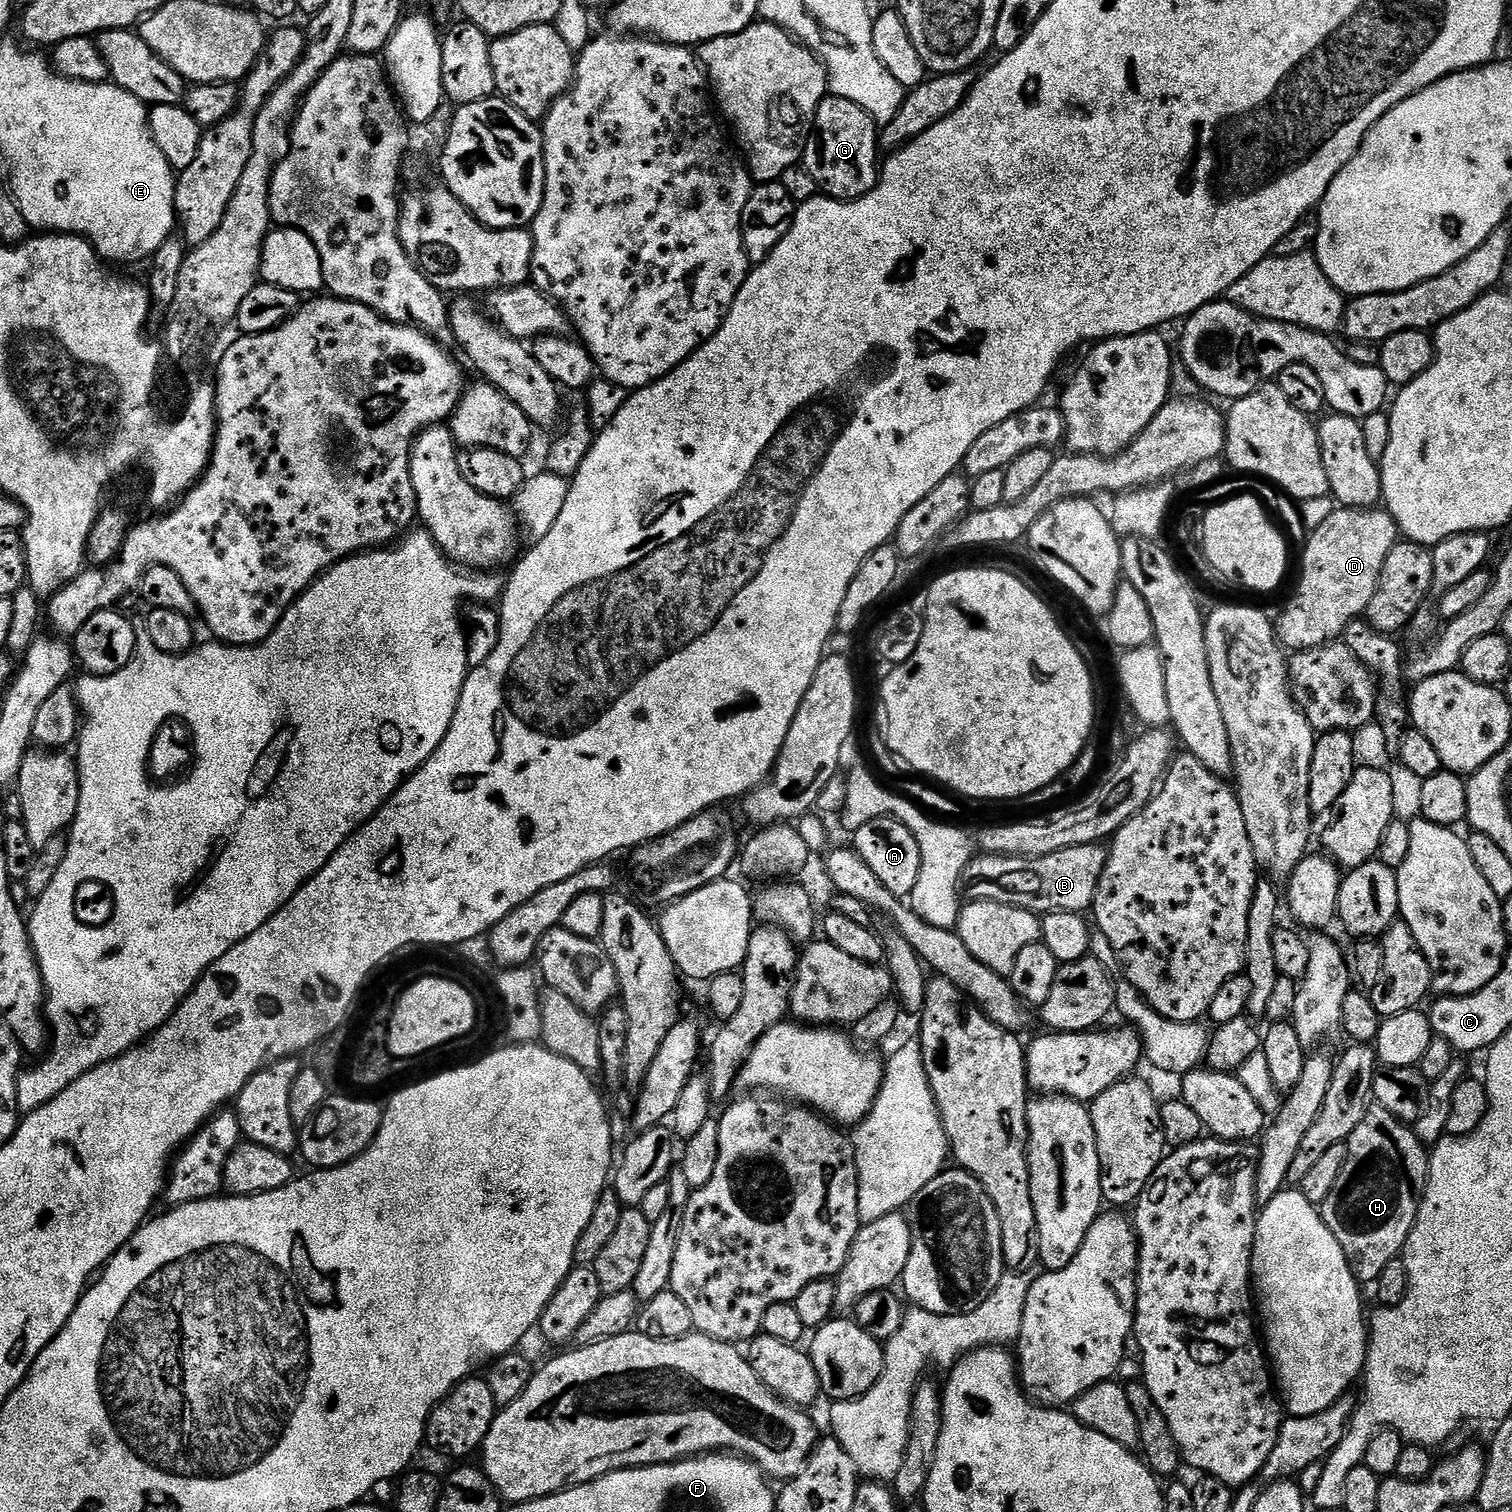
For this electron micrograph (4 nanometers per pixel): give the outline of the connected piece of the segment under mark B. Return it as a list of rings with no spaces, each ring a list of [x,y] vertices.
[[[1100,844],[1074,846],[1046,854],[1040,858],[1021,856],[973,855],[972,861],[962,870],[960,887],[969,892],[972,900],[993,900],[1010,906],[1025,908],[1037,914],[1045,912],[1087,913],[1091,909],[1098,878],[1108,861],[1109,849]]]

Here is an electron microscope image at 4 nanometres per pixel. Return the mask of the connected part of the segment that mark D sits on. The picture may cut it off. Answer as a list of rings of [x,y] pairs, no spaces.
[[[1380,506],[1337,507],[1311,532],[1300,560],[1300,593],[1285,606],[1280,621],[1277,619],[1274,624],[1281,645],[1293,653],[1339,641],[1346,626],[1367,613],[1382,574],[1382,562],[1401,539],[1395,518]]]

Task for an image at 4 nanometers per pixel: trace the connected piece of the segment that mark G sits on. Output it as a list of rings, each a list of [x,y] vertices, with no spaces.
[[[831,94],[825,96],[816,111],[816,123],[811,137],[804,148],[802,166],[814,178],[817,189],[833,200],[857,200],[871,192],[878,179],[878,125],[870,113],[862,106],[850,102],[846,98],[838,98]]]

